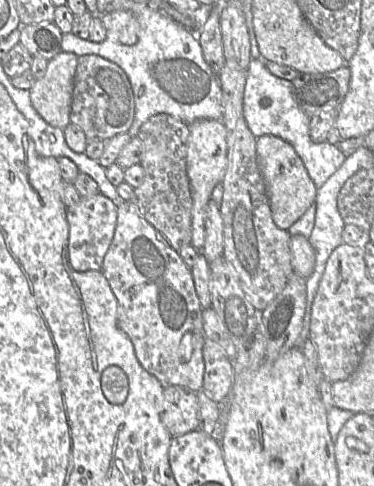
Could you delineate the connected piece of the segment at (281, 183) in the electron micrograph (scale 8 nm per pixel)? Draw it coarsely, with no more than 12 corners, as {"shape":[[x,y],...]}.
{"shape":[[256,140],[276,226],[288,230],[317,188],[294,148]]}

